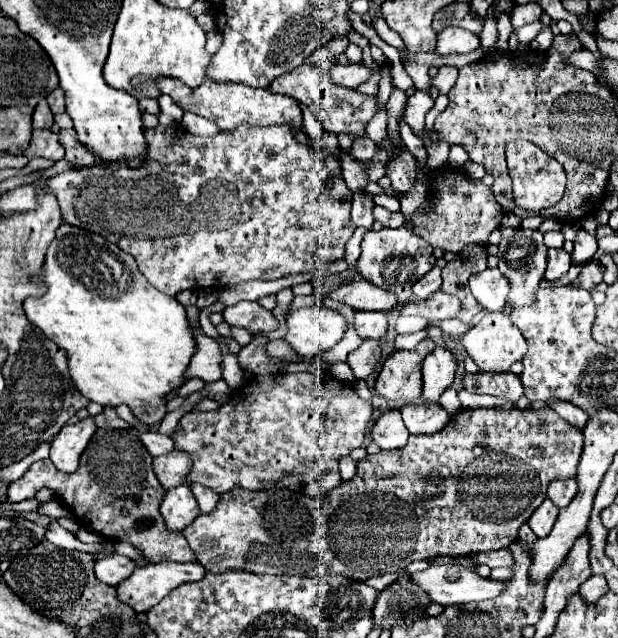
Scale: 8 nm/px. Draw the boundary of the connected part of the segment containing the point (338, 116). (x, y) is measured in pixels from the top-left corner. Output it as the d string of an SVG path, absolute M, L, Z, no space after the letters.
M334 37L332 41L318 47L308 59L304 59L304 63L300 67L276 77L270 85L270 91L290 95L290 97L306 103L312 109L312 113L318 117L318 121L322 123L324 131L350 133L352 137L360 137L360 135L364 135L366 123L376 113L376 99L366 97L354 89L340 89L338 85L332 85L330 77L328 77L332 57L338 53L344 53L346 47L348 47L348 37Z

